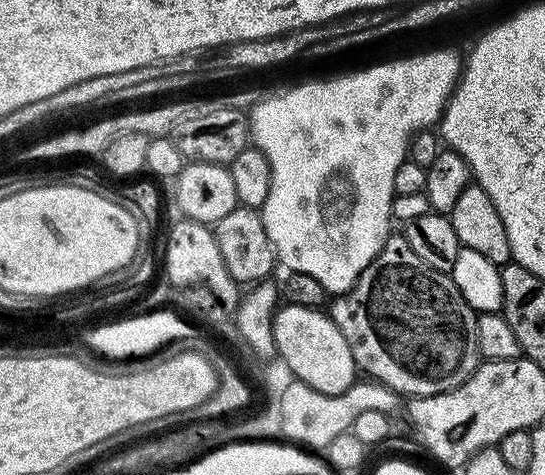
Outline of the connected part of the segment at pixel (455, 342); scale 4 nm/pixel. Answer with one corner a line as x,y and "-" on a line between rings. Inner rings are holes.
391,233
390,239
380,248
376,260
360,272
351,290
337,295
328,306
330,319
344,332
344,340
352,348
354,365
367,379
384,384
400,396
427,398
456,389
468,381
480,365
476,344
478,314
467,304
449,274
428,268
416,252
412,252
405,233

